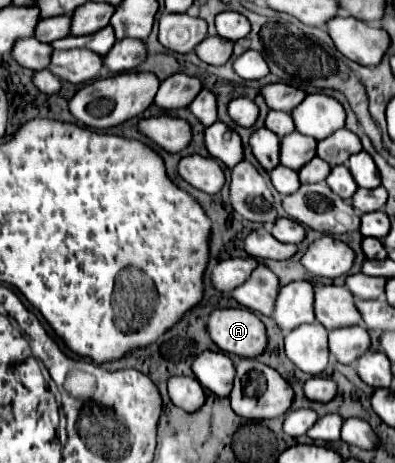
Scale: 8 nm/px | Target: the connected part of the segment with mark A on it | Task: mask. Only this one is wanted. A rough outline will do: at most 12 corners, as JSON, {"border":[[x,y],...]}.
{"border":[[248,308],[214,310],[210,338],[228,354],[256,358],[266,326]]}

